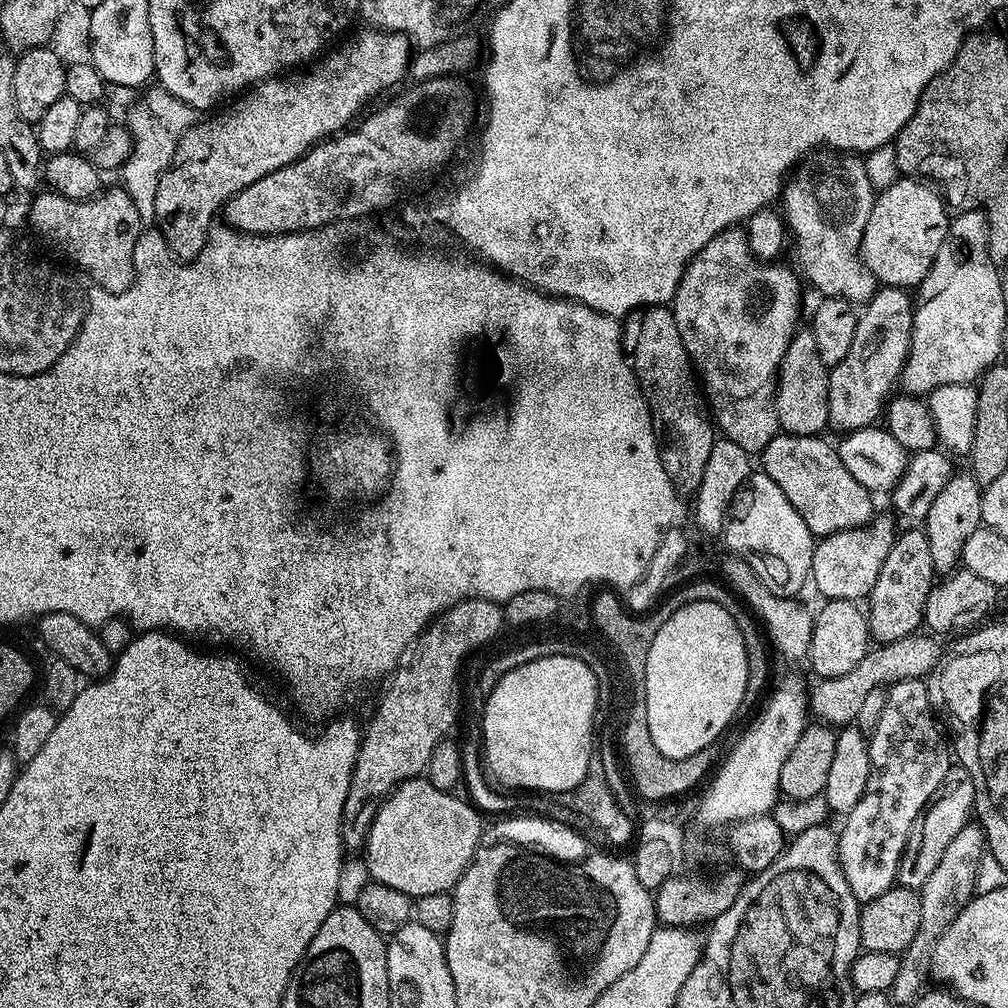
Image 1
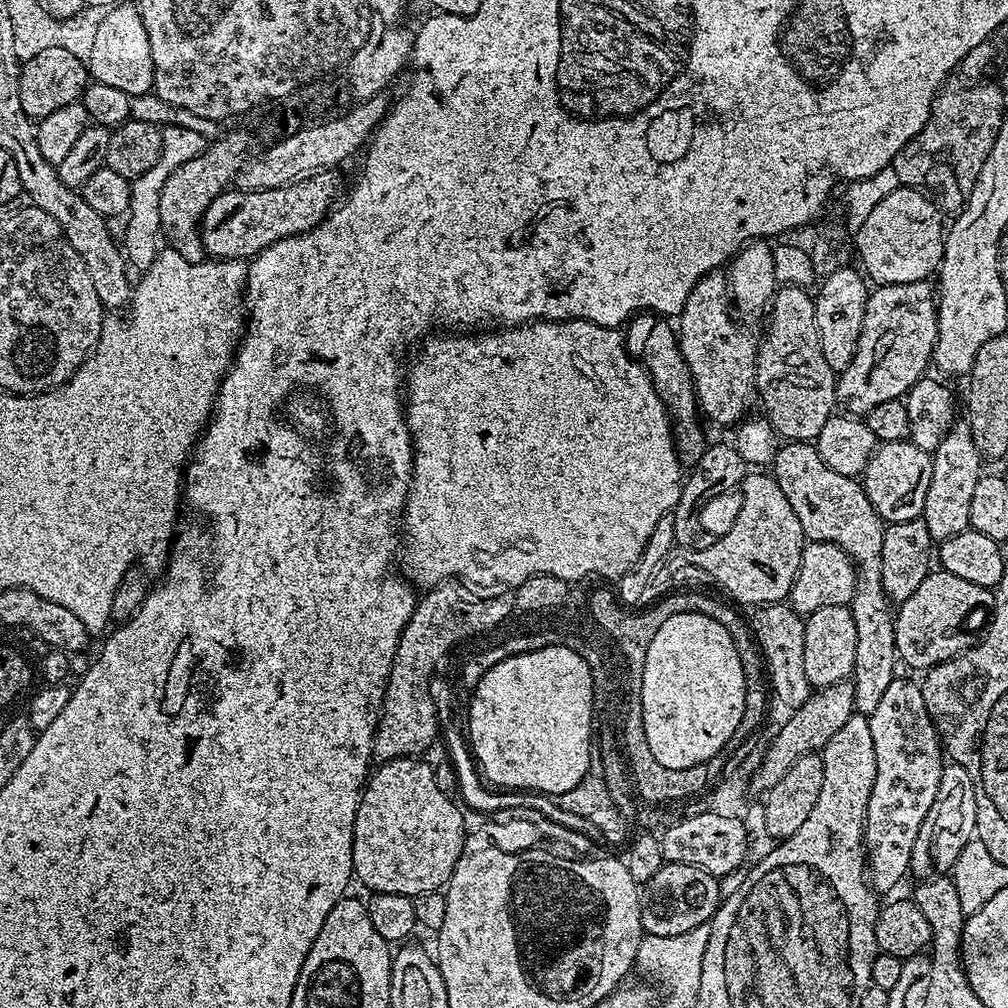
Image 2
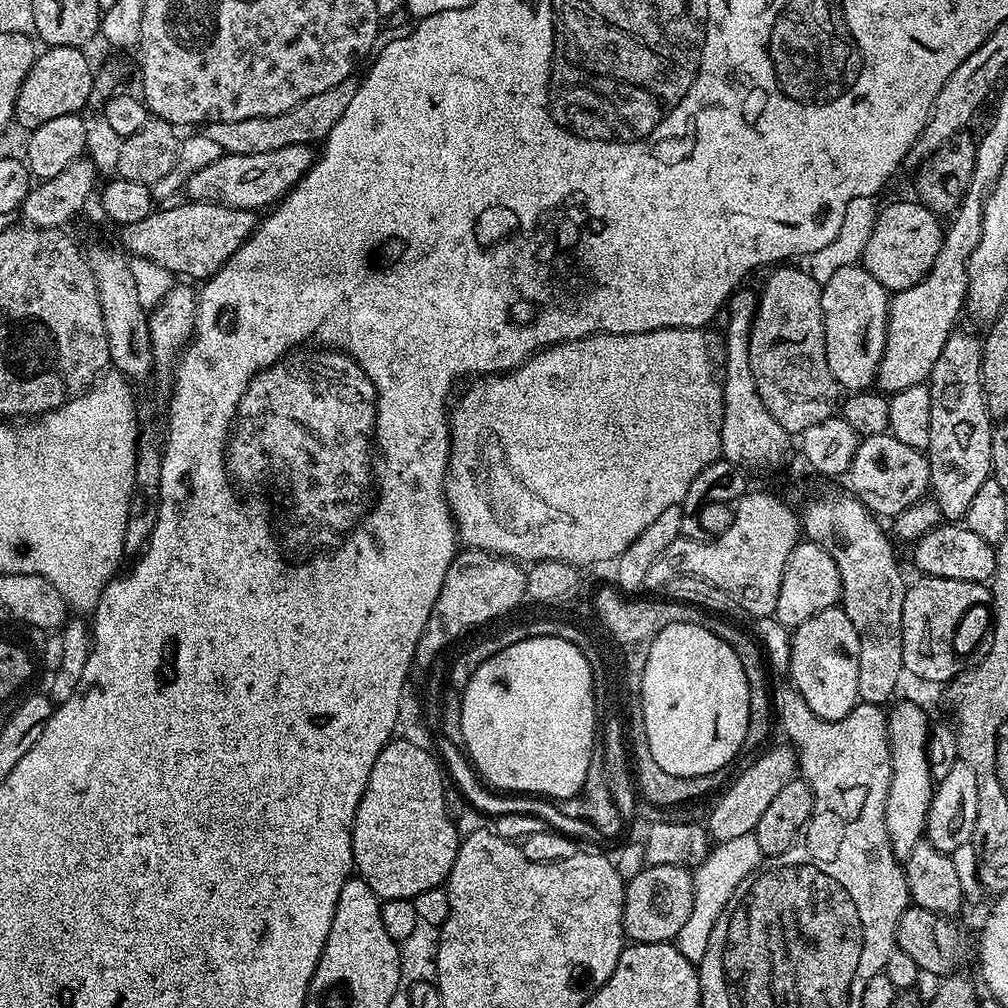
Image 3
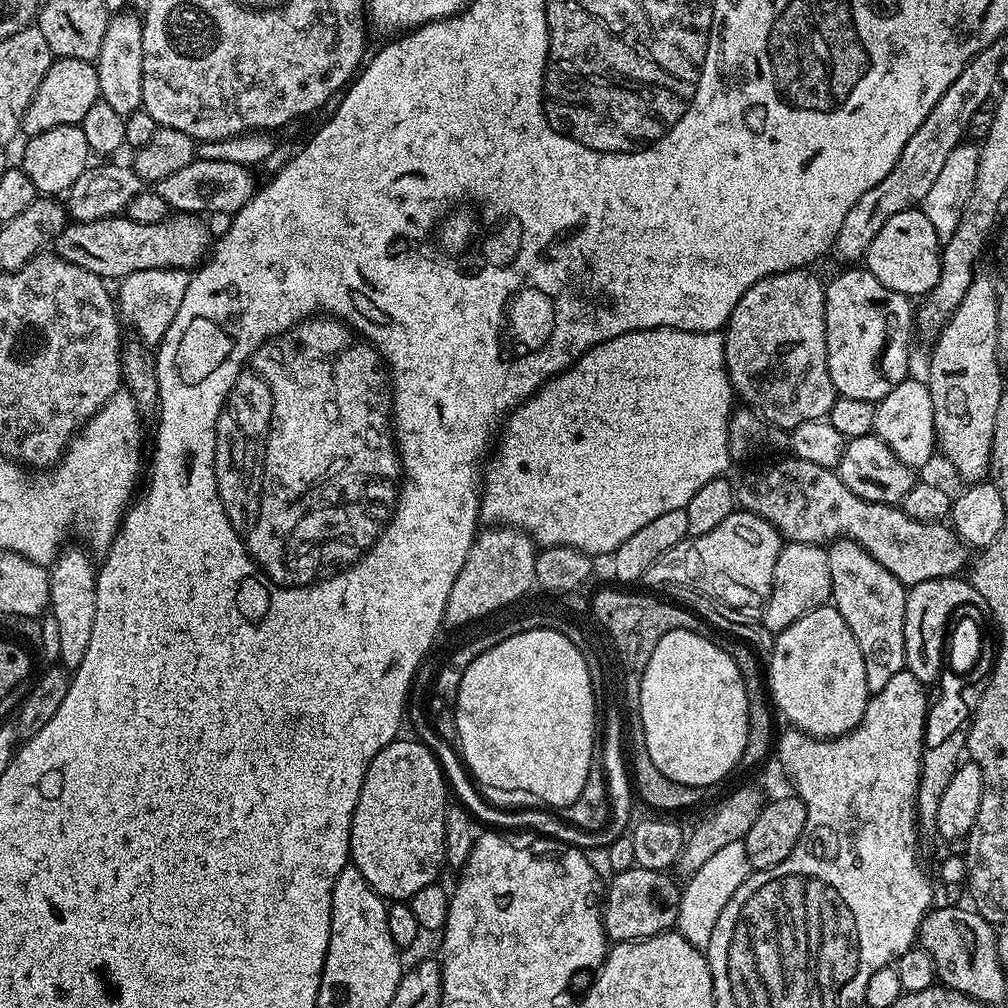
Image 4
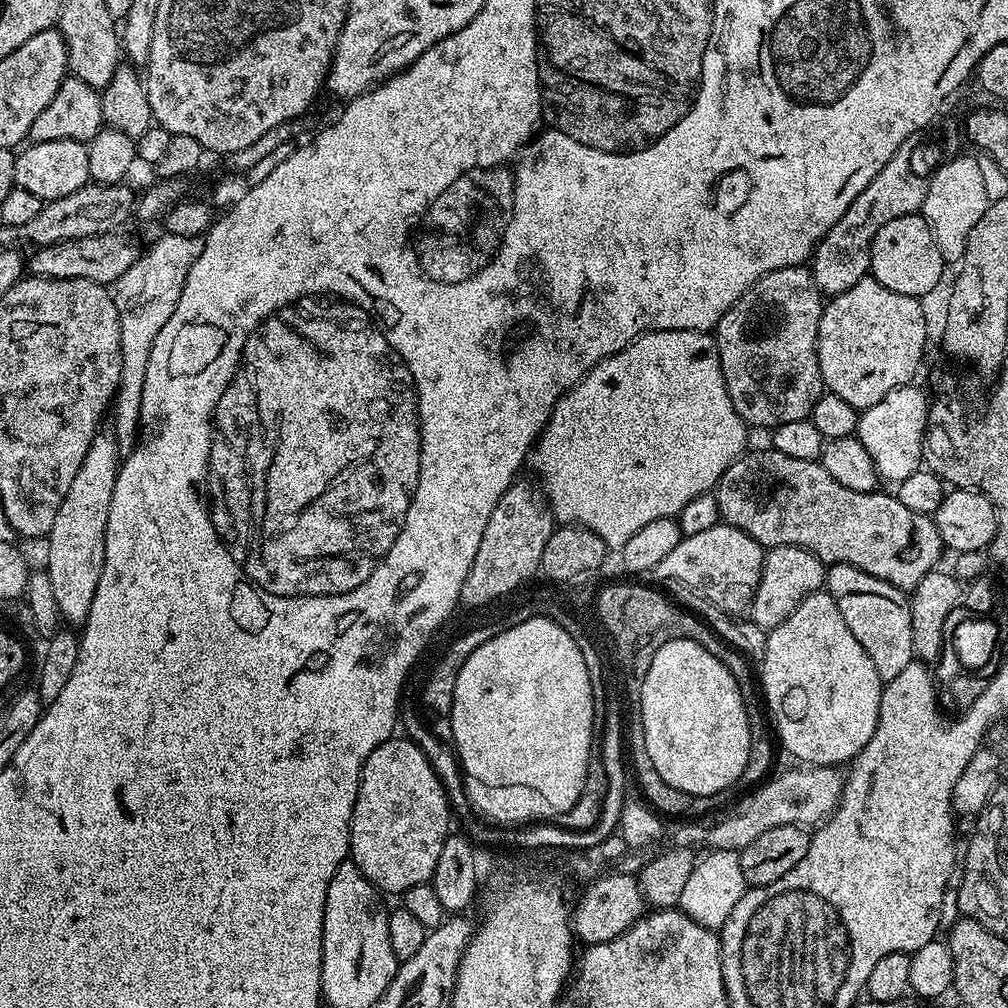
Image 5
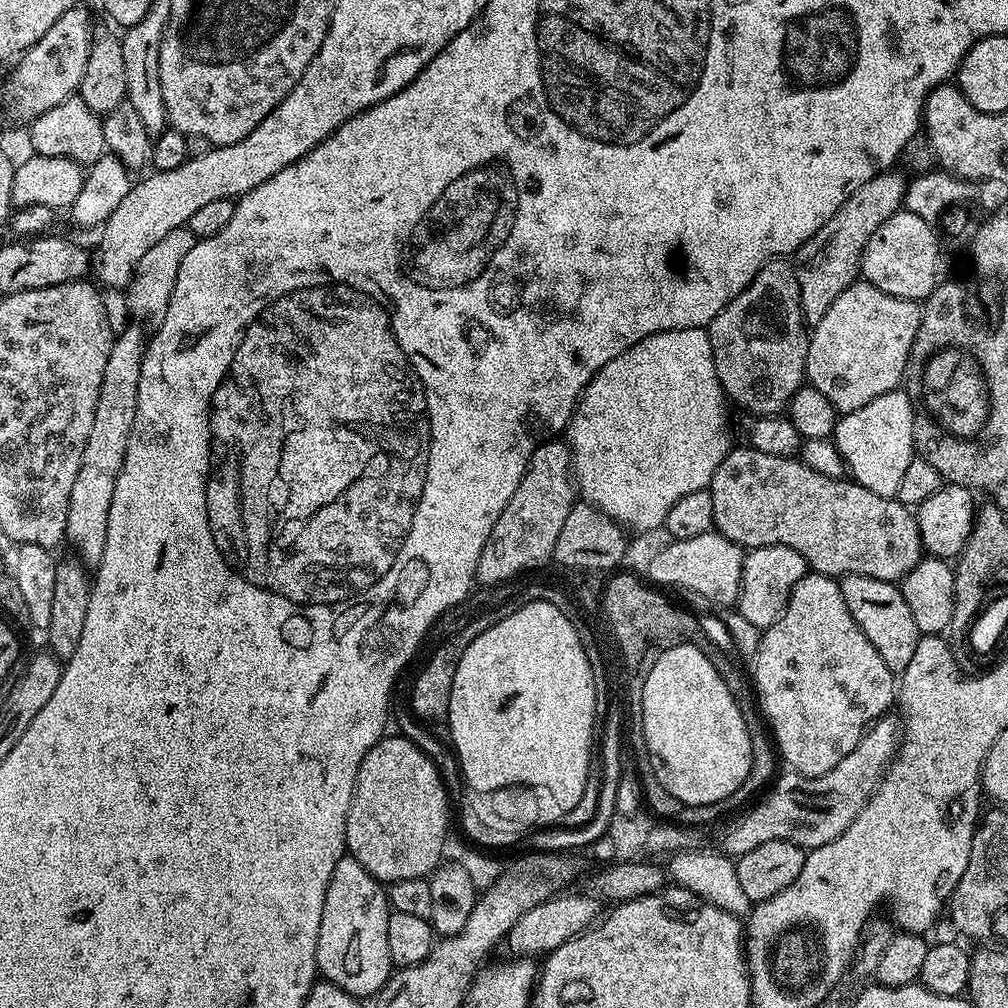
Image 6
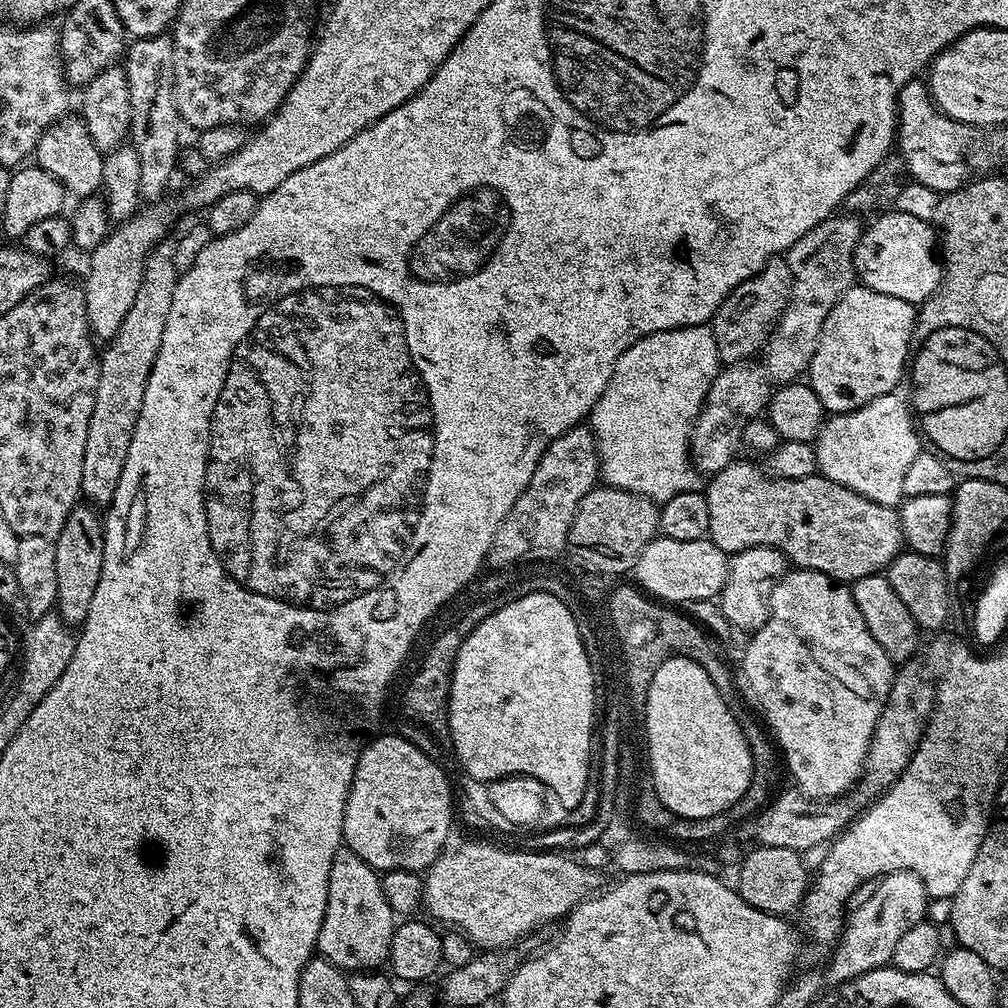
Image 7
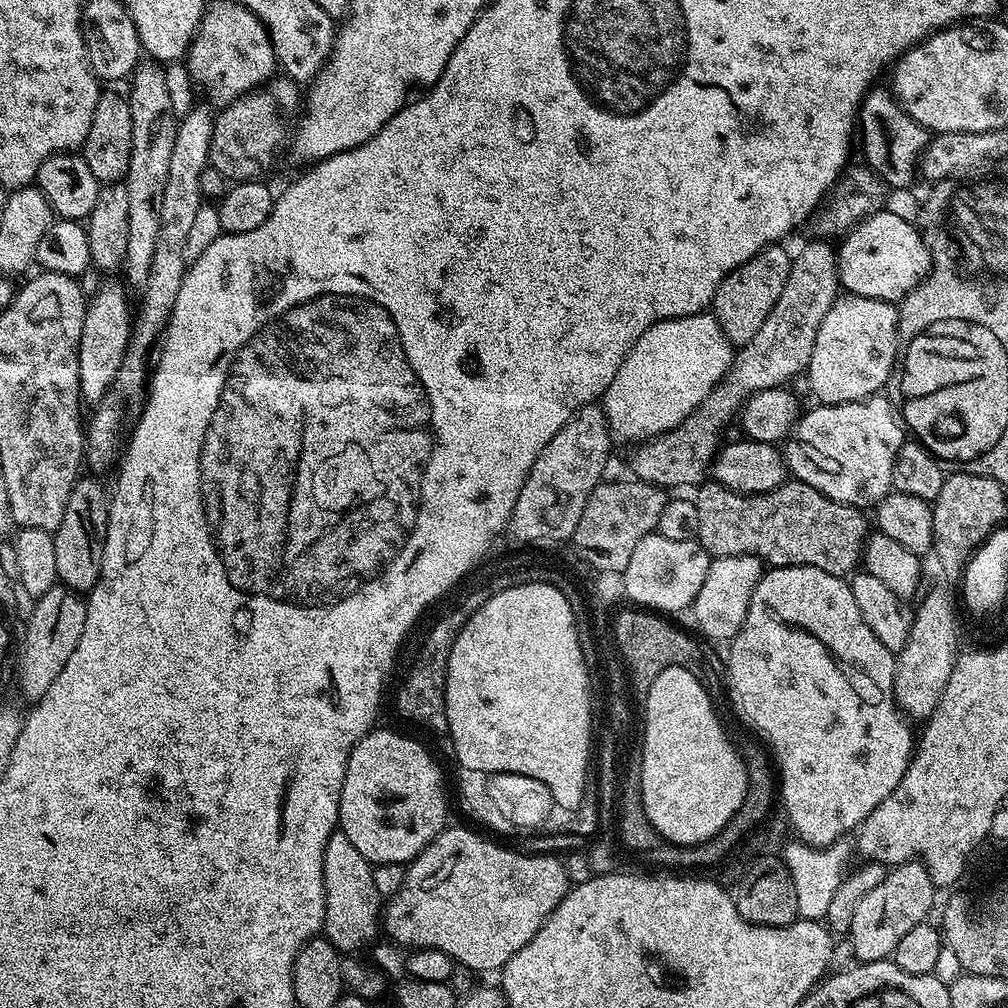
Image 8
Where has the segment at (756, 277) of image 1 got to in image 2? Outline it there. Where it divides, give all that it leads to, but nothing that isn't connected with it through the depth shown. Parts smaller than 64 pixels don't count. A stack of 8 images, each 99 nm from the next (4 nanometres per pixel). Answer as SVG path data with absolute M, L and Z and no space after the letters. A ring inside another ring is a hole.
M723 271L707 272L696 283L690 298L686 298L686 306L679 313L678 335L680 349L685 358L690 358L692 381L696 387L696 403L699 411L704 412L716 424L732 424L736 426L749 415L748 407L754 404L758 393L756 390L756 350L757 341L752 341L748 332L740 332L737 317L730 307L728 282Z

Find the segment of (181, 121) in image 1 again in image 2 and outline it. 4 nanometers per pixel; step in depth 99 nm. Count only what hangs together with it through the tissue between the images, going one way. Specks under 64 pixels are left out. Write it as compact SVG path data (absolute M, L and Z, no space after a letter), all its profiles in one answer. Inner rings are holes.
M167 125L161 131L161 136L160 160L154 162L154 166L150 166L150 170L146 170L146 174L142 174L136 180L131 181L130 206L126 213L128 225L124 228L124 240L122 236L122 251L125 261L137 270L149 268L156 257L156 253L162 248L162 243L160 244L160 232L162 233L160 202L162 186L166 186L166 178L170 178L170 174L174 174L174 170L178 170L178 166L198 158L198 154L202 154L206 147L206 140L202 134L198 134L195 130L181 128L178 125Z

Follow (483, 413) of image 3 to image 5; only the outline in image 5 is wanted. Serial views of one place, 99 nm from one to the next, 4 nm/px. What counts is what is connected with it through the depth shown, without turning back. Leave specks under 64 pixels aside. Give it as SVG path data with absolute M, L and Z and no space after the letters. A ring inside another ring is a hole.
M670 330L669 332L643 332L637 340L632 340L622 350L610 354L602 362L598 362L580 379L575 386L560 397L560 401L554 406L546 426L541 430L539 438L530 452L530 468L540 475L539 487L547 499L549 509L561 525L578 524L578 506L588 506L590 500L582 500L580 496L600 496L602 490L598 490L598 484L604 484L606 478L606 462L618 462L618 460L632 460L632 533L638 531L641 526L647 526L649 522L655 522L658 518L676 518L680 512L698 494L706 494L715 489L717 482L722 478L725 470L732 465L738 457L743 456L748 444L749 425L734 410L734 402L730 402L730 394L726 390L726 382L722 378L722 366L718 358L718 346L715 335L708 332L691 332L690 330Z

